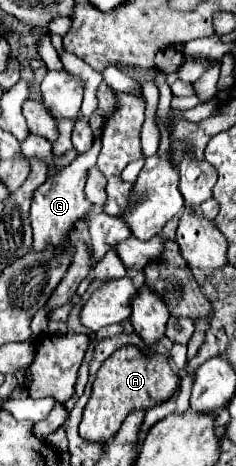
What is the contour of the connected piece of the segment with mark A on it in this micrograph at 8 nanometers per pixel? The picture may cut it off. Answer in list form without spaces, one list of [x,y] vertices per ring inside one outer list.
[[[124,346],[106,358],[96,374],[92,394],[80,422],[80,436],[86,442],[104,444],[112,440],[126,414],[132,410],[150,410],[172,398],[176,390],[178,374],[170,368],[170,360],[164,356],[146,356],[136,346]]]

